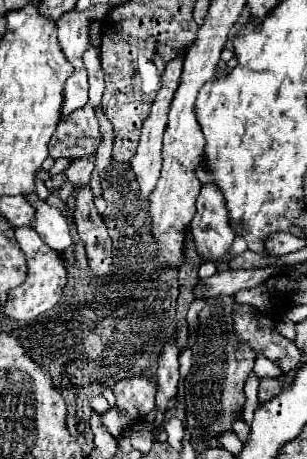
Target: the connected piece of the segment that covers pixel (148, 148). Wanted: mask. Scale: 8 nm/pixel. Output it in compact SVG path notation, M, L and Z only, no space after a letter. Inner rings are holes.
M182 59L178 61L170 61L170 65L164 69L162 73L162 89L158 91L154 103L152 103L152 109L150 109L150 115L148 119L144 121L144 127L142 127L142 135L140 135L140 145L138 145L138 151L134 155L134 159L130 161L130 167L132 167L132 173L136 175L136 181L138 181L138 197L146 199L158 177L160 177L160 167L162 167L162 135L164 135L164 129L166 129L166 115L168 115L168 109L170 109L170 103L172 103L172 97L174 97L174 91L178 87L178 81L180 81L180 71L182 71Z

